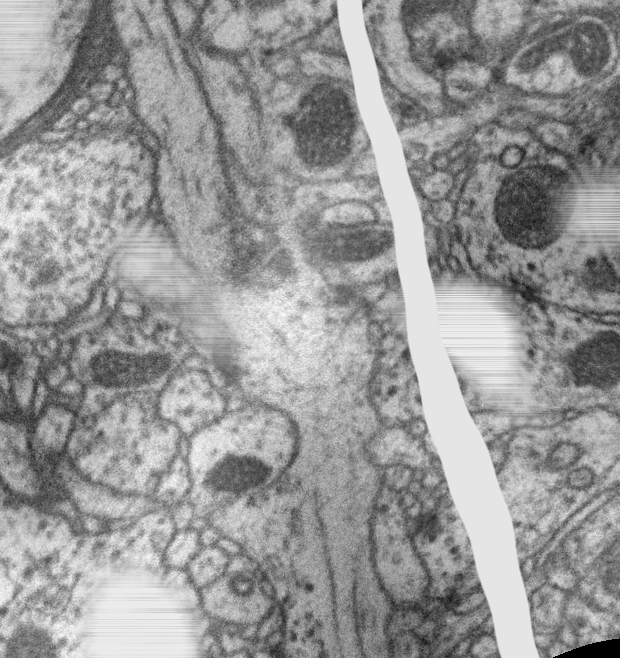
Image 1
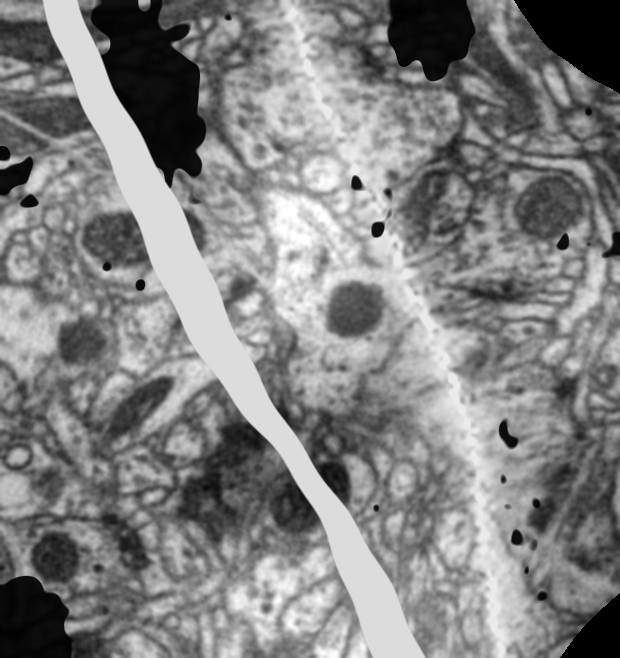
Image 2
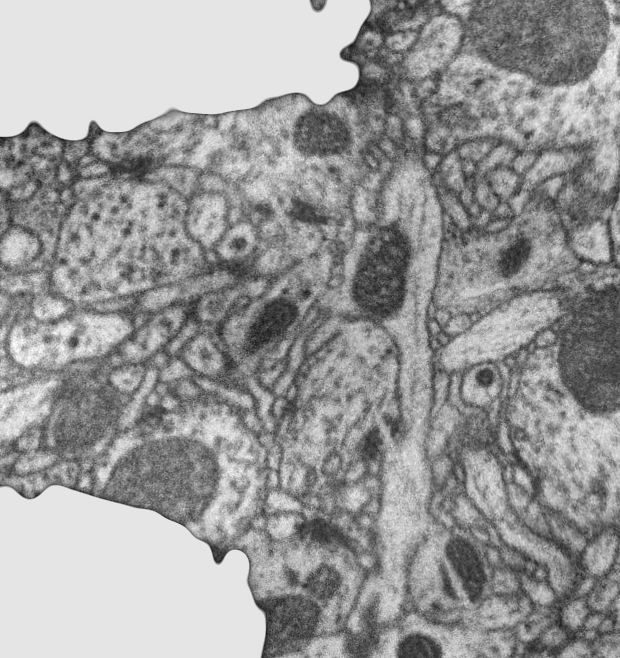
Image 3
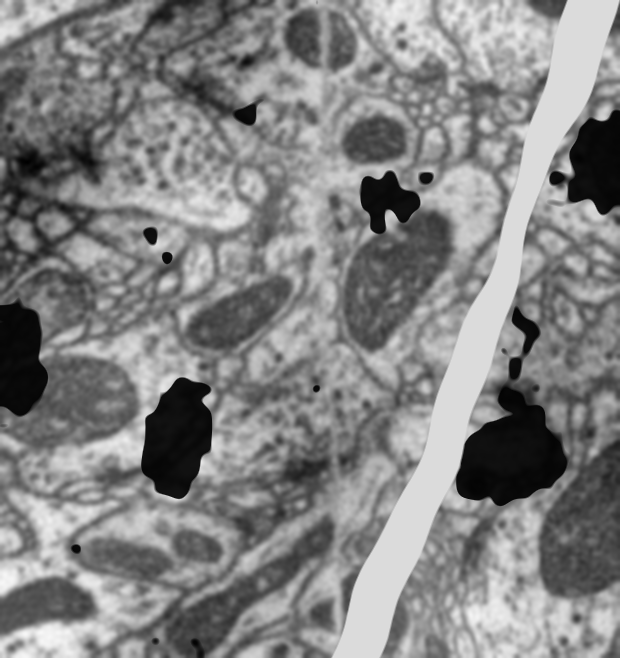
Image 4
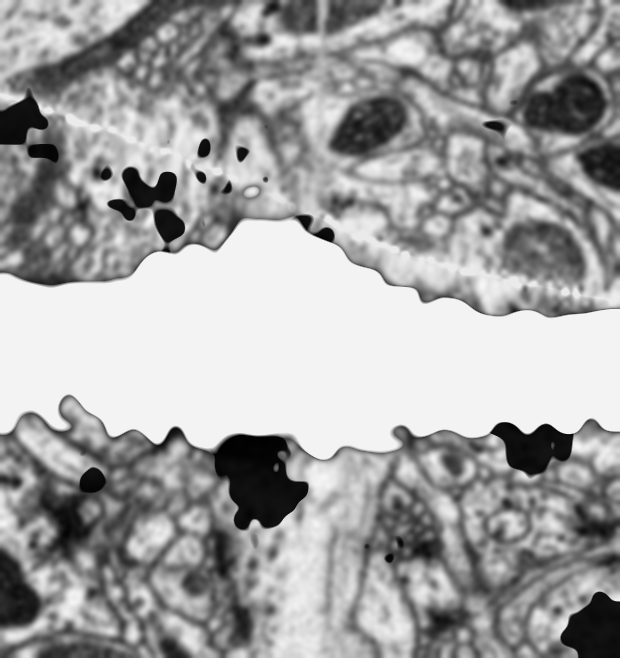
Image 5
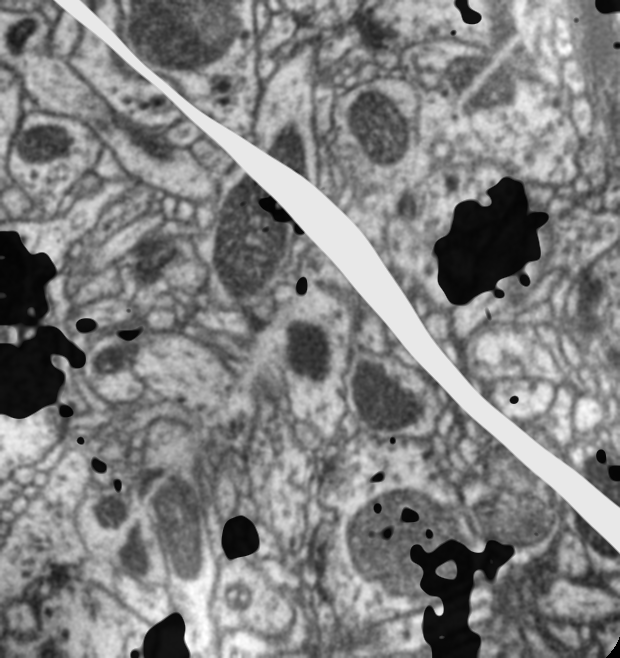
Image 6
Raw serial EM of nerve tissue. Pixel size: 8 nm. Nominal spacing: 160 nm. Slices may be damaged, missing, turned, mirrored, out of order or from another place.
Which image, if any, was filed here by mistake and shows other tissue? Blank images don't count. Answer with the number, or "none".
none

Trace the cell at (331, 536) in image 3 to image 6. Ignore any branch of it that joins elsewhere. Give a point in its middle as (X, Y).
(241, 595)

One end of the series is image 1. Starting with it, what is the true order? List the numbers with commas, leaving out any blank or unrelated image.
1, 5, 2, 6, 4, 3

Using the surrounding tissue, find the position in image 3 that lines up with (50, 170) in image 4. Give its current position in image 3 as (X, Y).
(25, 284)

